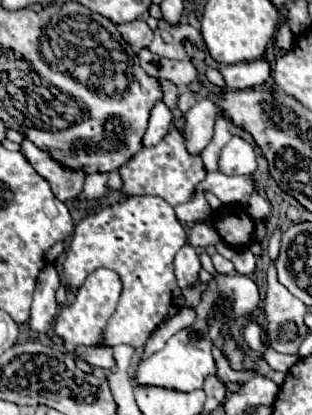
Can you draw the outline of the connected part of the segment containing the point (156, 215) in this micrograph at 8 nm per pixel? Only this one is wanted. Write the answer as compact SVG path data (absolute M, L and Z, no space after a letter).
M141 195L141 197L129 197L123 199L115 205L103 207L99 209L95 215L85 217L73 233L73 239L65 251L65 261L63 261L63 275L65 275L65 283L69 289L77 291L85 277L99 269L99 267L107 267L113 269L123 283L123 297L117 303L115 315L109 317L105 329L103 329L103 347L115 347L115 345L131 345L135 349L143 349L147 339L151 337L151 333L167 319L171 319L173 315L179 313L181 309L181 291L177 287L177 279L173 273L173 257L179 251L179 247L183 247L187 243L187 233L181 227L181 223L175 217L173 207L159 199L159 197L149 197L149 195Z

